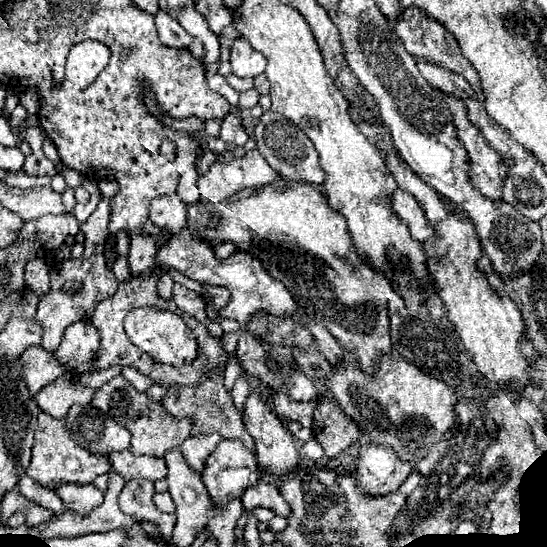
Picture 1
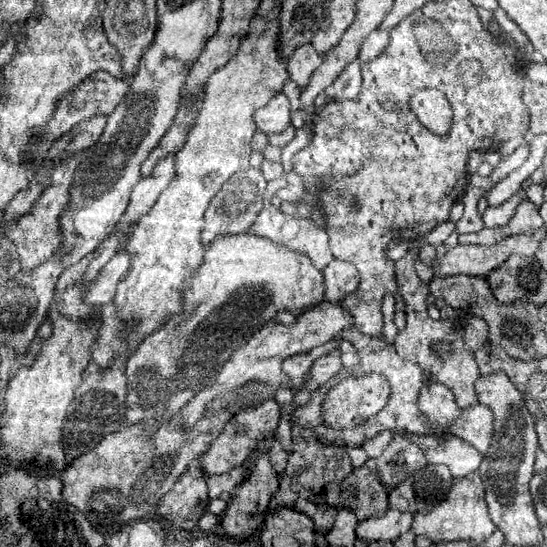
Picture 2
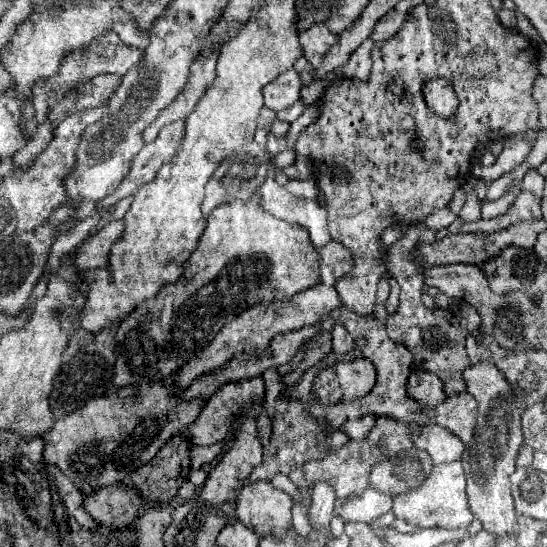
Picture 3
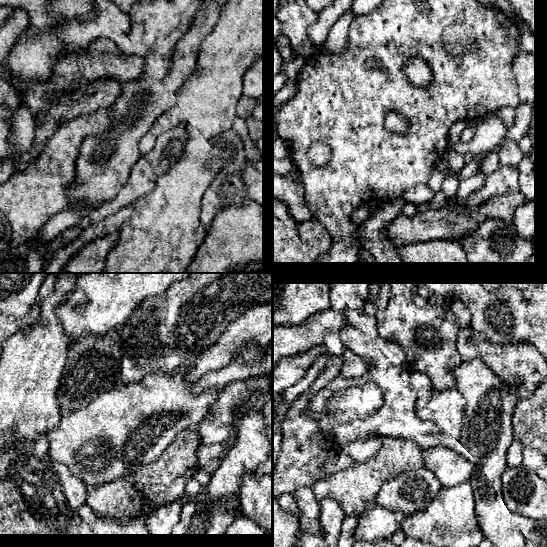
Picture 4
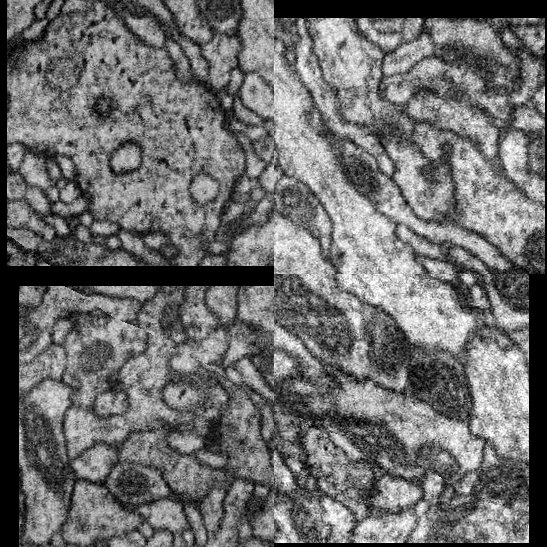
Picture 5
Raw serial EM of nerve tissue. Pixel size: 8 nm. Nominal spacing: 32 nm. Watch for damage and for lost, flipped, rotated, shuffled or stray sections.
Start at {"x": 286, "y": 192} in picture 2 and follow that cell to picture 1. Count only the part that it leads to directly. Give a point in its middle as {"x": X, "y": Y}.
{"x": 229, "y": 133}

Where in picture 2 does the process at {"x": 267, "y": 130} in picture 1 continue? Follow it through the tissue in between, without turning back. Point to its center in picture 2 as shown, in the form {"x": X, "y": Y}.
{"x": 235, "y": 207}

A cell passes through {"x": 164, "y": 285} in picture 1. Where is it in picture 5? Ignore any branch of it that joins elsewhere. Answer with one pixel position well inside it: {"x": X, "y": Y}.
{"x": 186, "y": 363}

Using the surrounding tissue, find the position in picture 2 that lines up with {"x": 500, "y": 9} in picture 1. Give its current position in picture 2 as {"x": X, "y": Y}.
{"x": 16, "y": 76}

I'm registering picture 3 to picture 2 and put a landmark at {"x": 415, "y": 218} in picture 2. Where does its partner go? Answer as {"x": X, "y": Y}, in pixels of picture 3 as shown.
{"x": 416, "y": 204}

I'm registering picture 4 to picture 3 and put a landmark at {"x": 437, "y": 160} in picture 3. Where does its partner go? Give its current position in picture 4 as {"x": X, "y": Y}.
{"x": 415, "y": 137}

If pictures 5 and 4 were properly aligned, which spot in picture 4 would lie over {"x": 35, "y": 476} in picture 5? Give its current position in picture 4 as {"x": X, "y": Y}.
{"x": 490, "y": 456}

